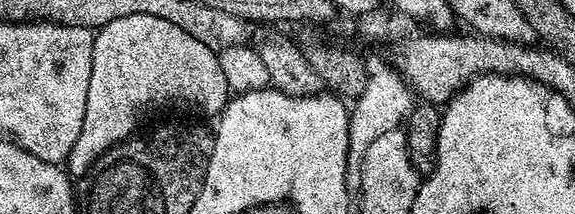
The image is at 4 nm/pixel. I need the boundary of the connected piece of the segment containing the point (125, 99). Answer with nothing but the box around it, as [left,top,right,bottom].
[65,16,229,180]

